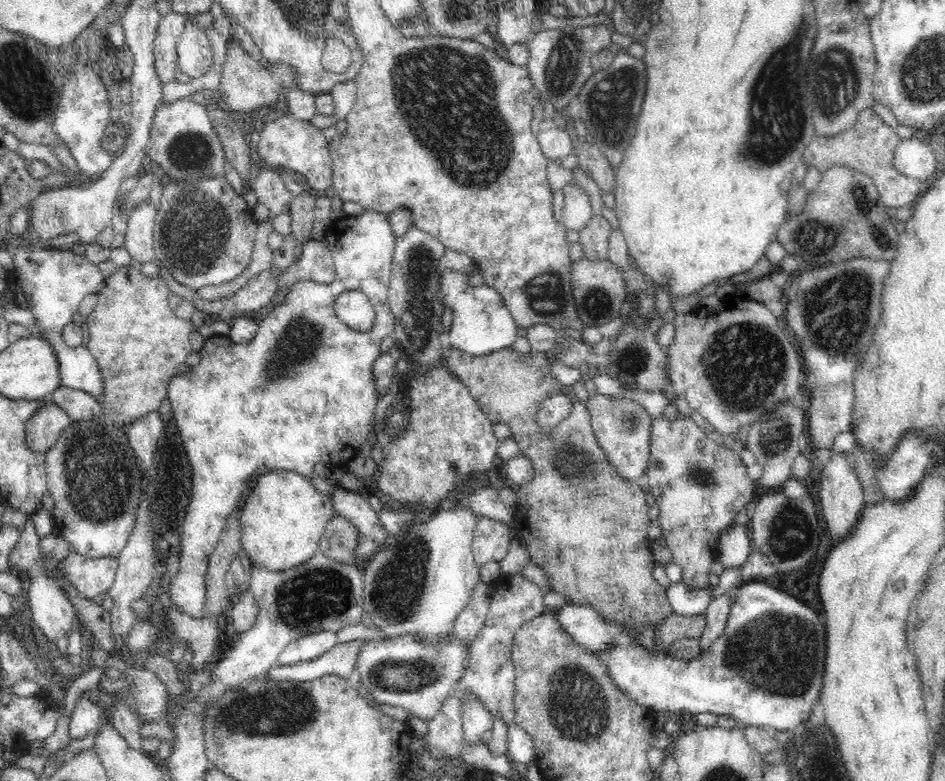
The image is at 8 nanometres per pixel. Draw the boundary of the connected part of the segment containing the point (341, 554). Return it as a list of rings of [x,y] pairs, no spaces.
[[[336,513],[326,525],[318,552],[337,562],[358,567],[353,559],[358,535],[359,530],[346,517]]]

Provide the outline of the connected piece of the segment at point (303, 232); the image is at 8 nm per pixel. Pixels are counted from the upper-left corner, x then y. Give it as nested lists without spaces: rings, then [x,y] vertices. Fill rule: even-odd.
[[[306,188],[300,196],[294,196],[289,208],[291,216],[291,236],[298,242],[304,243],[312,239],[312,223],[314,222],[315,199],[312,190]]]

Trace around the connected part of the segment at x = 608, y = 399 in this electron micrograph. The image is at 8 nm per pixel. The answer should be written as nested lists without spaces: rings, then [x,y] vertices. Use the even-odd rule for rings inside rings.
[[[596,393],[588,397],[585,404],[588,409],[594,437],[598,447],[602,447],[610,465],[626,480],[636,480],[645,474],[650,458],[650,432],[652,416],[636,401],[621,399]]]

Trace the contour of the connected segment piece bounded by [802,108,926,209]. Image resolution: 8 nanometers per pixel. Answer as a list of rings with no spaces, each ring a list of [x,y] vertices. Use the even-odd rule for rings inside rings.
[[[864,108],[858,114],[854,126],[842,130],[836,136],[816,136],[810,139],[805,148],[802,161],[809,166],[815,166],[820,172],[826,172],[832,167],[850,167],[863,175],[869,176],[879,190],[881,201],[886,208],[912,207],[924,194],[922,182],[910,179],[900,174],[893,165],[893,150],[900,142],[896,129],[882,121],[882,118],[871,108]]]

